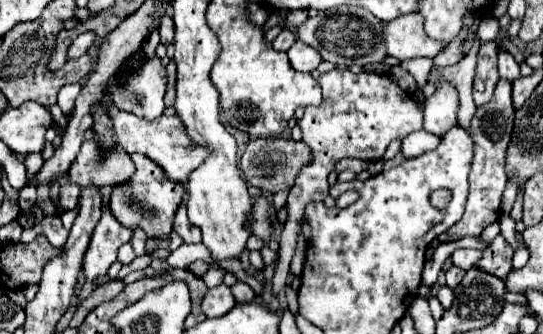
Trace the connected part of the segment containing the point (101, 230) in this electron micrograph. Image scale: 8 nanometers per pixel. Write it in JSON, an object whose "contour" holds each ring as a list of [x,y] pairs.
{"contour":[[[104,199],[102,201],[102,217],[92,231],[90,245],[84,255],[84,271],[86,271],[88,281],[80,293],[82,299],[86,299],[94,291],[94,279],[98,275],[106,275],[108,267],[116,261],[118,247],[122,243],[128,243],[130,239],[132,239],[132,231],[122,227],[118,223],[118,219],[114,219],[114,215],[108,209],[108,201]]]}

